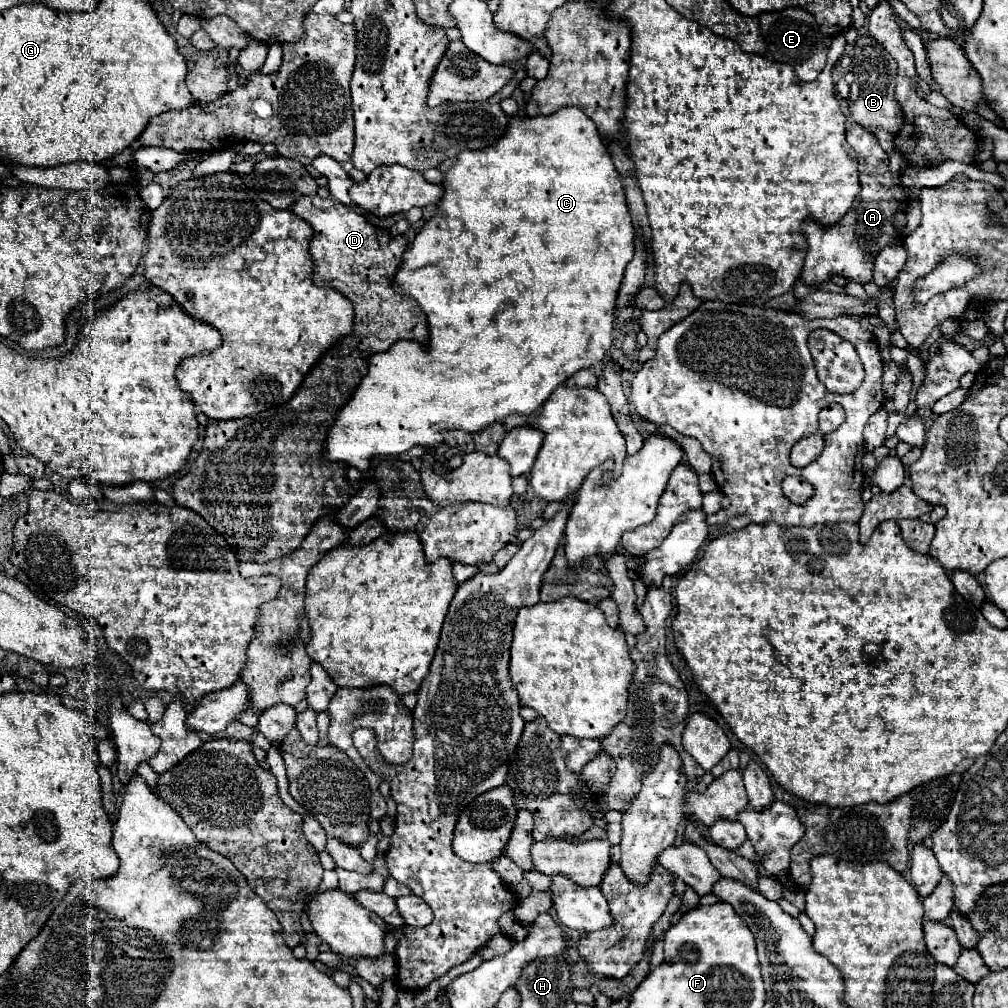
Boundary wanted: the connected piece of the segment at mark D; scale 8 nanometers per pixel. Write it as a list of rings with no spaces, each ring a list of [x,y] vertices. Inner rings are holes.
[[[302,195],[294,203],[292,211],[314,229],[314,241],[310,245],[310,253],[314,255],[316,263],[314,283],[332,287],[352,301],[354,329],[350,335],[338,339],[338,343],[334,343],[320,359],[324,375],[306,375],[292,399],[276,407],[270,417],[264,411],[254,417],[242,417],[234,421],[208,421],[200,455],[194,459],[190,473],[182,475],[176,481],[172,491],[176,505],[196,511],[218,533],[222,533],[228,545],[236,549],[238,561],[264,563],[274,557],[292,553],[310,533],[316,519],[340,509],[342,505],[346,505],[348,497],[358,491],[360,483],[348,481],[348,467],[344,463],[330,465],[322,459],[324,439],[330,425],[334,423],[334,415],[350,399],[358,381],[366,373],[368,357],[372,353],[388,351],[398,339],[416,339],[420,343],[426,343],[428,337],[426,319],[420,313],[418,305],[406,295],[394,293],[390,287],[394,273],[402,265],[404,251],[408,249],[408,239],[404,235],[392,235],[390,229],[372,225],[362,213],[330,197],[322,199],[318,195]]]

